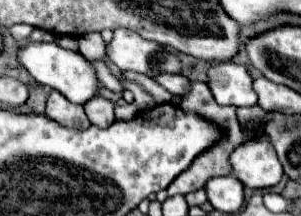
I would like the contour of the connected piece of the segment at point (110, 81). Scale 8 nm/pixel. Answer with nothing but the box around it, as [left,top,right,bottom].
[93,61,125,93]

